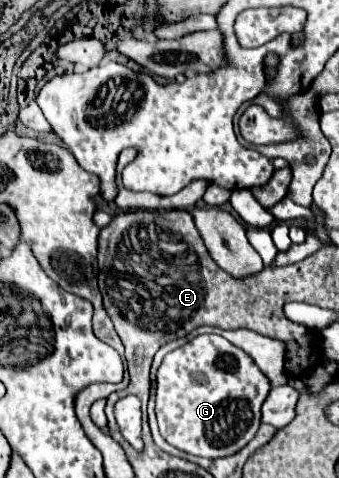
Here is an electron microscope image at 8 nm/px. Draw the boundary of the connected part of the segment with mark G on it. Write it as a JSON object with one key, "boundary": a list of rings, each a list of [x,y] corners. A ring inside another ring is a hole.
{"boundary":[[[198,335],[170,351],[158,369],[156,417],[162,437],[198,457],[226,457],[244,449],[262,423],[260,407],[270,391],[268,377],[240,347],[220,335]]]}

